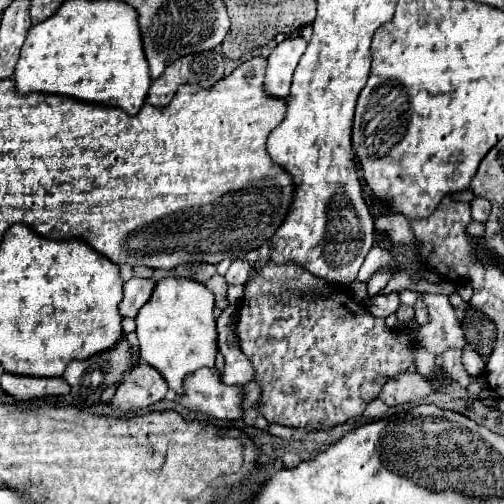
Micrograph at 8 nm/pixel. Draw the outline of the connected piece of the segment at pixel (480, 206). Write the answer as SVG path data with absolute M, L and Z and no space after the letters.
M474 198L472 202L472 218L476 222L486 222L490 216L490 202L486 198Z

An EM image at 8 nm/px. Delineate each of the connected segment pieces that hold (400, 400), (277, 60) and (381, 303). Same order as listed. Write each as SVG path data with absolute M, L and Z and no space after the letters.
M406 372L406 374L398 374L394 378L390 378L382 392L378 394L378 398L382 398L388 406L398 406L398 404L406 404L406 402L416 402L422 400L426 396L430 396L434 392L436 384L430 378L424 378L418 372Z
M296 36L296 38L286 38L268 56L268 70L266 70L264 86L270 96L284 98L290 94L292 74L304 50L306 50L306 40L302 36Z
M392 292L388 296L376 296L376 298L370 298L366 302L366 310L372 312L374 316L380 316L380 318L394 314L398 306L400 306L400 294L398 292Z

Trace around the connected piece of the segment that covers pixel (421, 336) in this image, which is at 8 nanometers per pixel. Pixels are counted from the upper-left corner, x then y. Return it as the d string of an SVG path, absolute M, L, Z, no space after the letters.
M420 292L422 302L428 308L430 322L418 330L418 342L432 354L442 354L446 348L462 350L466 346L464 332L454 314L452 304L446 294L430 294Z

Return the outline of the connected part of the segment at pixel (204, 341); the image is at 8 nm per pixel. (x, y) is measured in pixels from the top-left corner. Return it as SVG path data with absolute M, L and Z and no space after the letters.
M162 278L156 282L154 292L150 300L138 310L136 316L136 334L140 340L140 356L146 364L154 366L162 376L166 378L168 386L180 394L182 392L182 380L186 374L198 370L198 368L212 368L214 356L216 356L216 320L214 320L214 294L200 282L188 280L188 278Z

